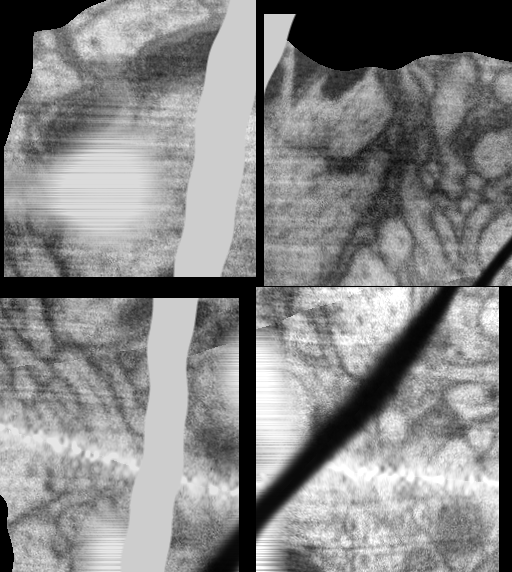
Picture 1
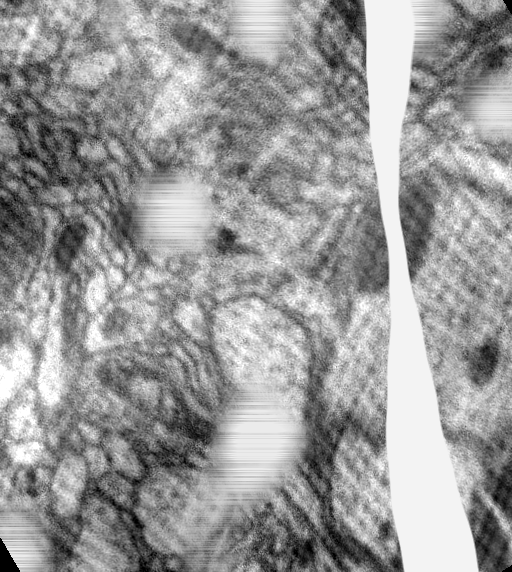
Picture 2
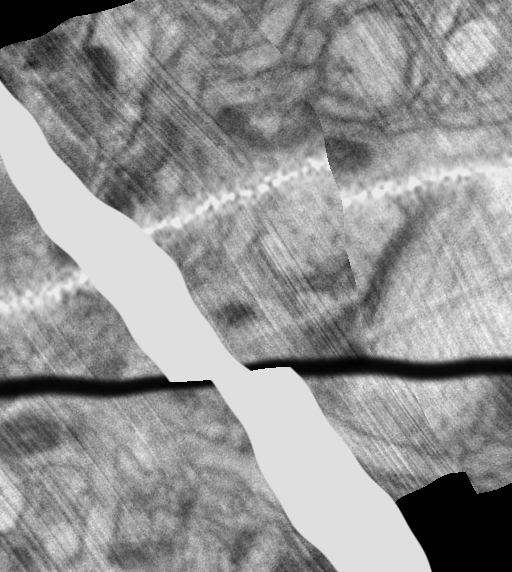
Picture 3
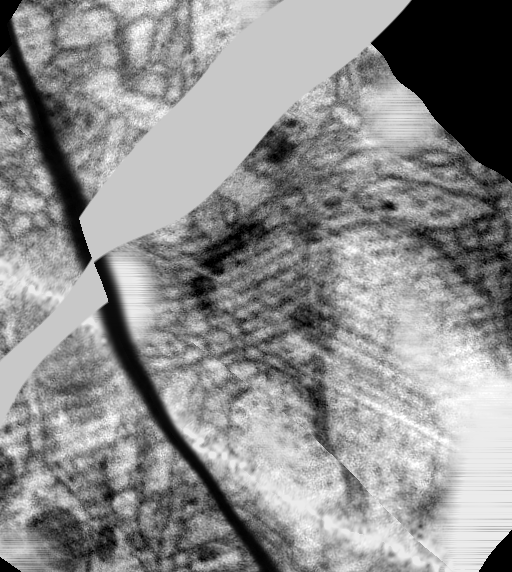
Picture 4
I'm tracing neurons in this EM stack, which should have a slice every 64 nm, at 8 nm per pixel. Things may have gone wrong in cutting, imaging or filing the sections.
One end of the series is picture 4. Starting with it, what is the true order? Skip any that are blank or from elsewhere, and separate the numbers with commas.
4, 1, 3, 2

